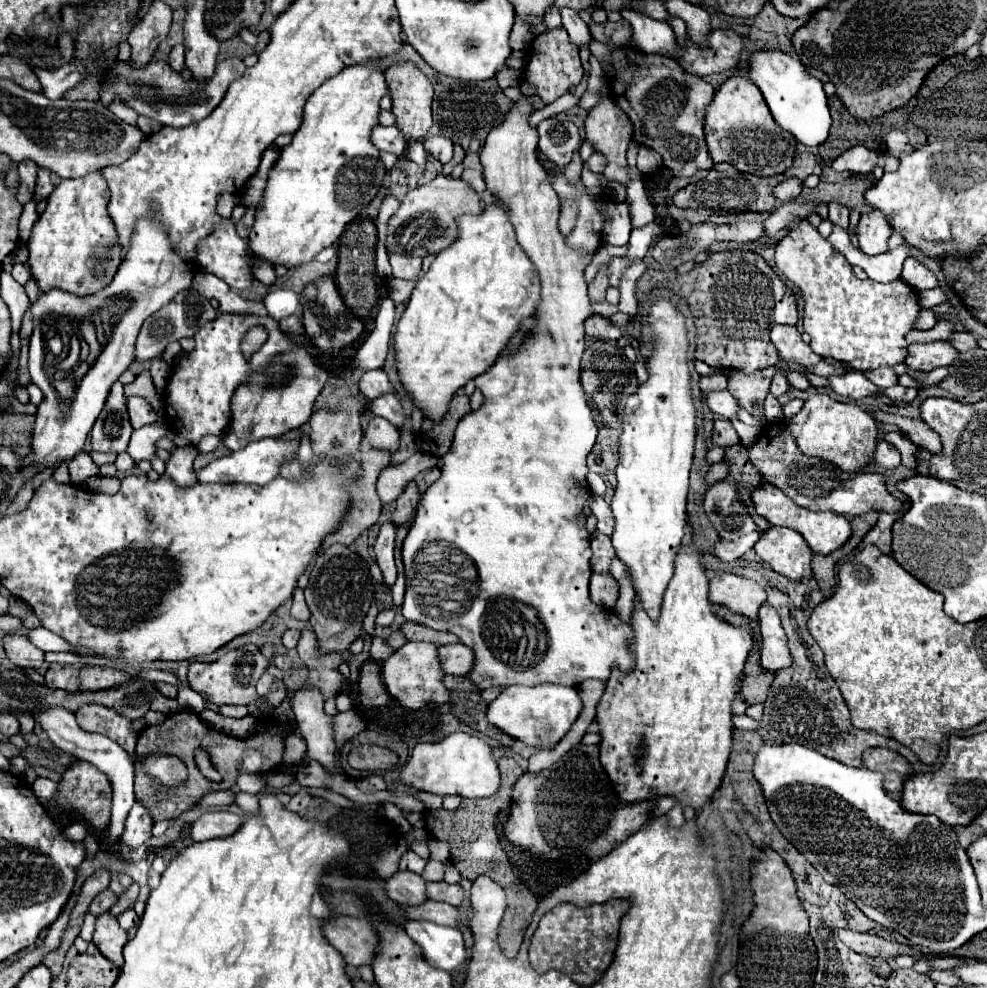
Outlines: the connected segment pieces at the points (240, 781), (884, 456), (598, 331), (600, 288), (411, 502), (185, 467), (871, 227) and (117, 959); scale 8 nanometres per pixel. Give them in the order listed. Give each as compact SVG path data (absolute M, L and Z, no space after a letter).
M240 774L240 776L236 778L236 788L238 788L240 792L250 792L250 794L254 794L254 792L258 792L262 786L264 786L264 784L260 782L260 778L258 778L256 774Z
M878 442L870 462L880 468L896 468L900 464L900 452L888 442Z
M590 316L590 318L586 318L584 328L586 328L588 336L602 338L602 340L608 340L608 338L610 340L618 340L622 336L622 332L618 328L614 328L610 324L610 320L604 318L604 316Z
M602 268L602 270L596 274L596 280L594 280L592 284L588 284L588 292L590 292L590 300L592 300L592 304L600 304L600 302L604 302L606 288L608 288L606 268Z
M408 482L404 492L400 494L400 498L396 500L396 510L392 514L392 518L396 520L398 526L408 522L408 518L410 518L412 510L416 508L416 504L418 504L418 486L416 486L416 482Z
M186 446L186 448L176 448L172 452L172 458L166 462L166 474L180 486L180 488L192 488L198 478L196 472L192 468L194 458L198 456L199 452L196 448Z
M870 208L870 212L864 212L860 216L858 240L860 240L860 250L864 254L882 254L882 252L886 252L886 248L888 248L886 242L892 234L892 226L884 218L886 216L876 208Z
M102 914L96 920L96 932L94 932L94 944L102 952L104 958L108 958L114 966L122 968L122 948L128 940L126 930L122 930L112 914Z

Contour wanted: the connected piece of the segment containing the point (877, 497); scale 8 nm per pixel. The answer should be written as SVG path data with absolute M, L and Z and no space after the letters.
M786 422L768 424L758 436L756 444L748 450L750 462L758 468L758 472L774 486L784 490L796 504L808 510L830 510L844 516L862 516L866 512L900 512L904 502L892 496L886 490L886 482L882 474L876 472L844 472L836 464L824 458L808 458L798 448L796 440Z

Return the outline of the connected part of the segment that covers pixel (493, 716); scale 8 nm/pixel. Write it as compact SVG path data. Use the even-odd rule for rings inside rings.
M550 682L536 686L508 686L494 702L490 702L488 722L530 746L556 746L576 722L582 708L584 704L578 690L570 686Z

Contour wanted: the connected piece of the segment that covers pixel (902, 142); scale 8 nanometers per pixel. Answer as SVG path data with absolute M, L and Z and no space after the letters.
M890 130L886 136L884 136L884 140L886 140L886 150L892 154L892 156L900 156L902 152L912 152L912 146L910 146L910 142L908 142L908 136L904 134L904 132L900 132L900 130Z

